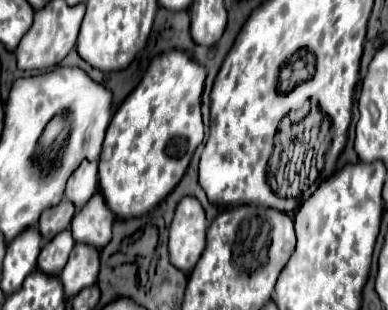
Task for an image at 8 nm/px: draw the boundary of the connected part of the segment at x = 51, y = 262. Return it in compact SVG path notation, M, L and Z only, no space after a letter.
M65 229L65 233L59 233L53 241L49 241L41 253L39 253L39 269L43 273L49 273L53 277L57 277L61 273L61 269L65 267L65 261L69 259L69 253L73 249L75 241L71 237L71 231Z

